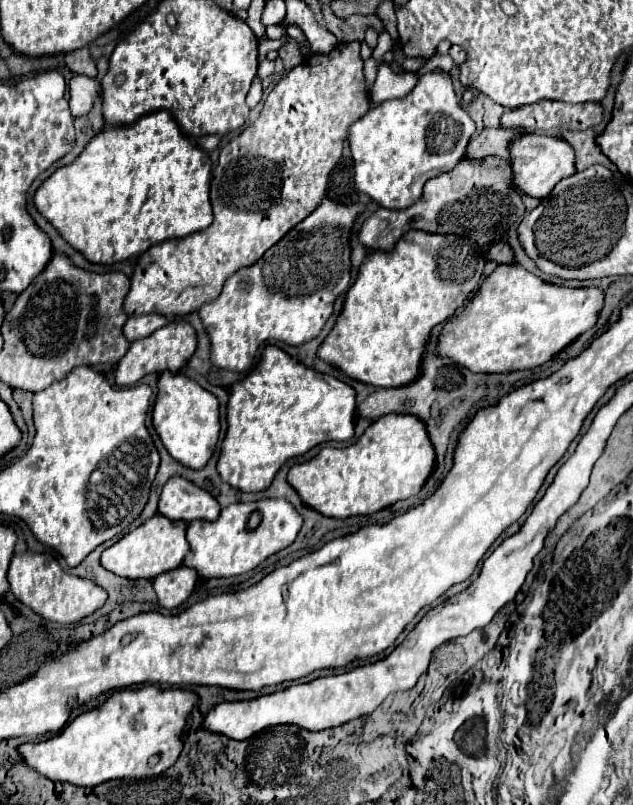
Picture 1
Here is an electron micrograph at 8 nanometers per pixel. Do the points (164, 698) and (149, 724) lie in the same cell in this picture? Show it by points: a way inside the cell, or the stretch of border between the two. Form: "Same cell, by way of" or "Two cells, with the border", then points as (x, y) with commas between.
Same cell, by way of (152, 708)

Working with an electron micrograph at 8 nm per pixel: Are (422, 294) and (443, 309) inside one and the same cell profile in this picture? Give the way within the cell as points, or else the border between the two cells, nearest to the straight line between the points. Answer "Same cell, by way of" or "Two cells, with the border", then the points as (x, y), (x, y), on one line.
Same cell, by way of (435, 294)

